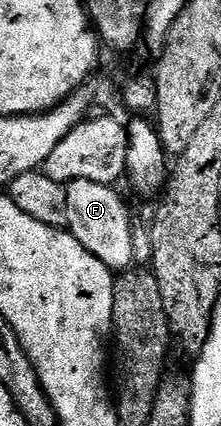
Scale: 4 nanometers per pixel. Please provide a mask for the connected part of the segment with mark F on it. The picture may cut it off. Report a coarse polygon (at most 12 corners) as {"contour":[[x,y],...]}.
{"contour":[[69,181],[67,230],[110,270],[133,268],[113,186]]}

